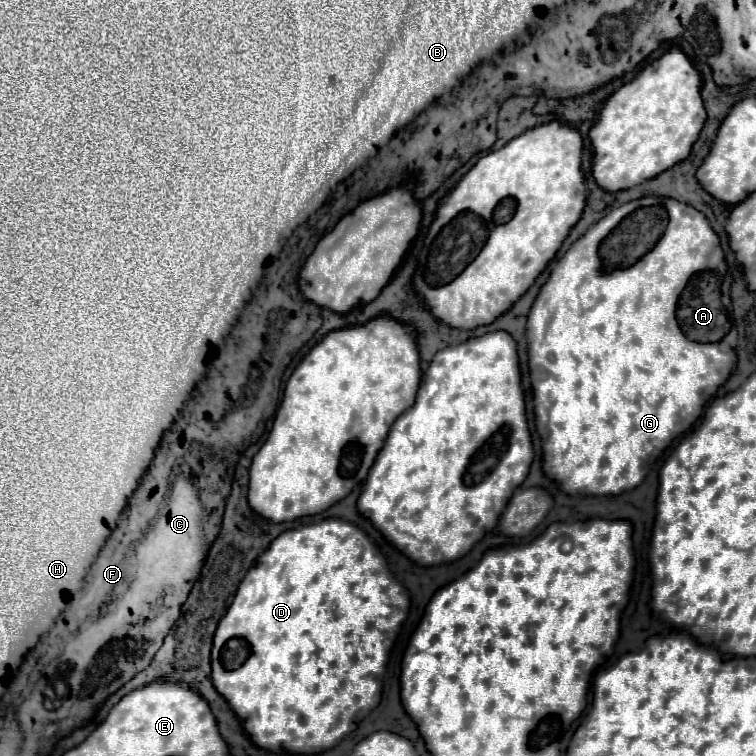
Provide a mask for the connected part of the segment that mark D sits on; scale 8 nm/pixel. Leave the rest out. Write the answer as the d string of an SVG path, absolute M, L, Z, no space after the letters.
M326 519L318 525L306 525L292 531L284 531L278 535L266 553L262 553L256 561L256 565L246 573L242 579L242 585L238 585L238 593L234 595L234 601L222 621L218 623L218 629L214 633L214 645L212 645L212 681L218 693L230 701L230 707L242 721L242 729L246 731L248 739L262 751L288 751L288 753L302 753L302 755L314 755L324 753L332 749L344 735L352 733L358 723L380 703L380 683L378 677L384 671L386 655L396 639L398 627L406 619L408 611L408 595L404 589L390 577L384 557L376 551L376 547L370 543L364 531L358 527L342 521L342 519Z

